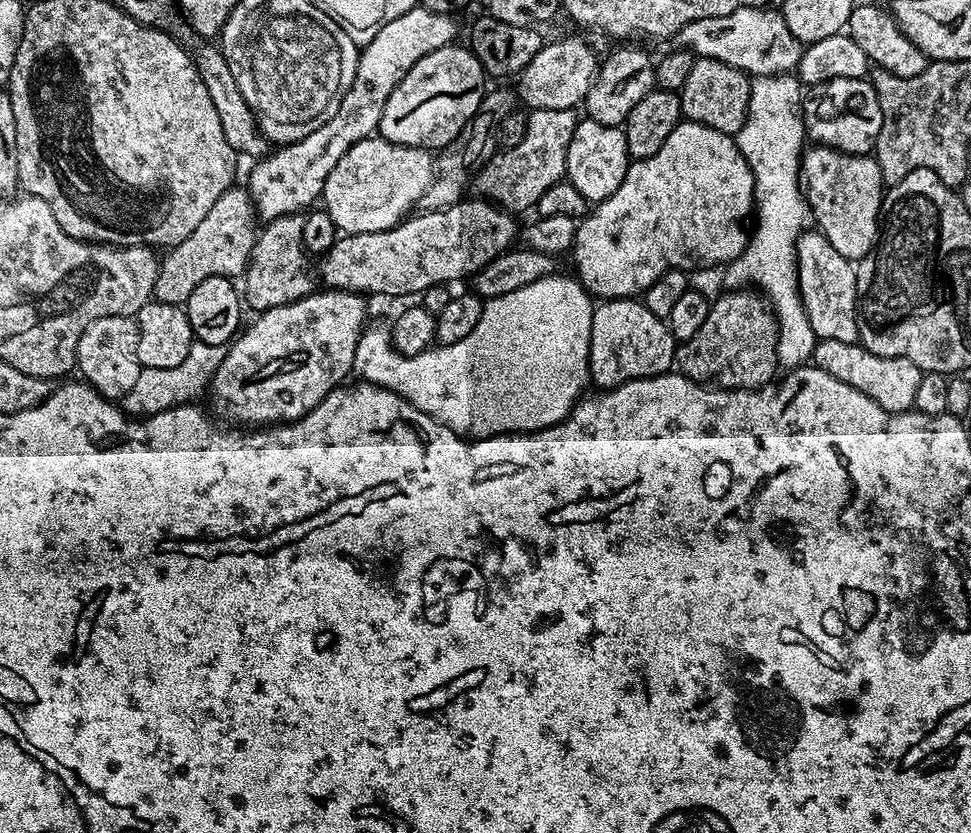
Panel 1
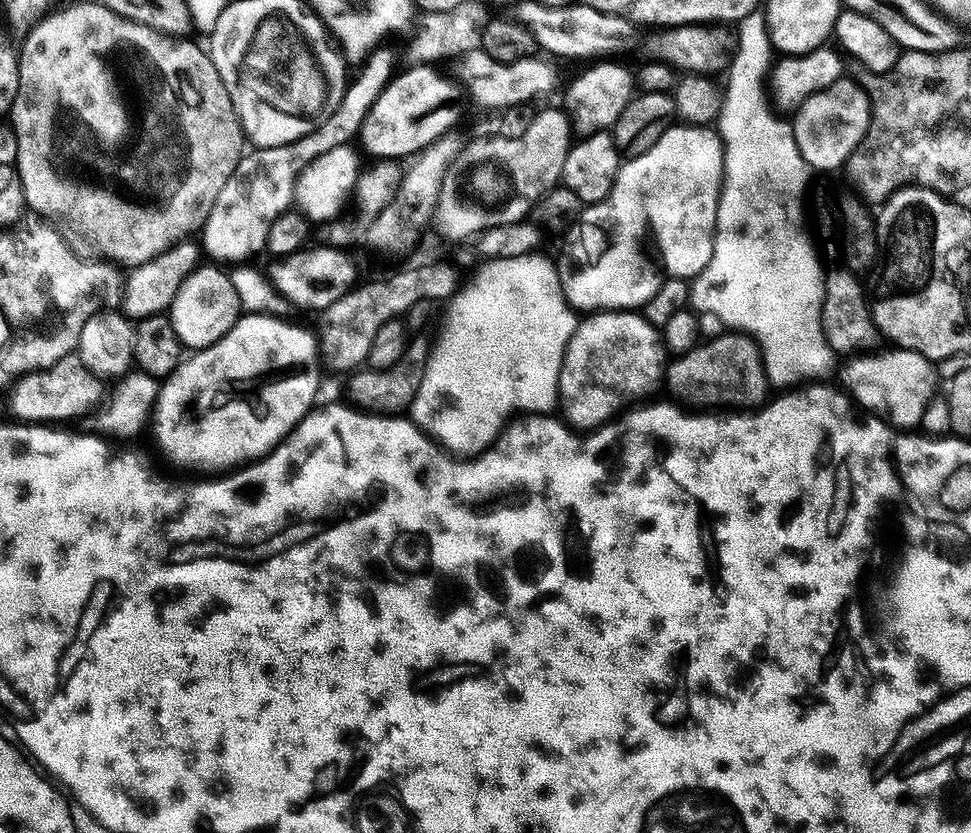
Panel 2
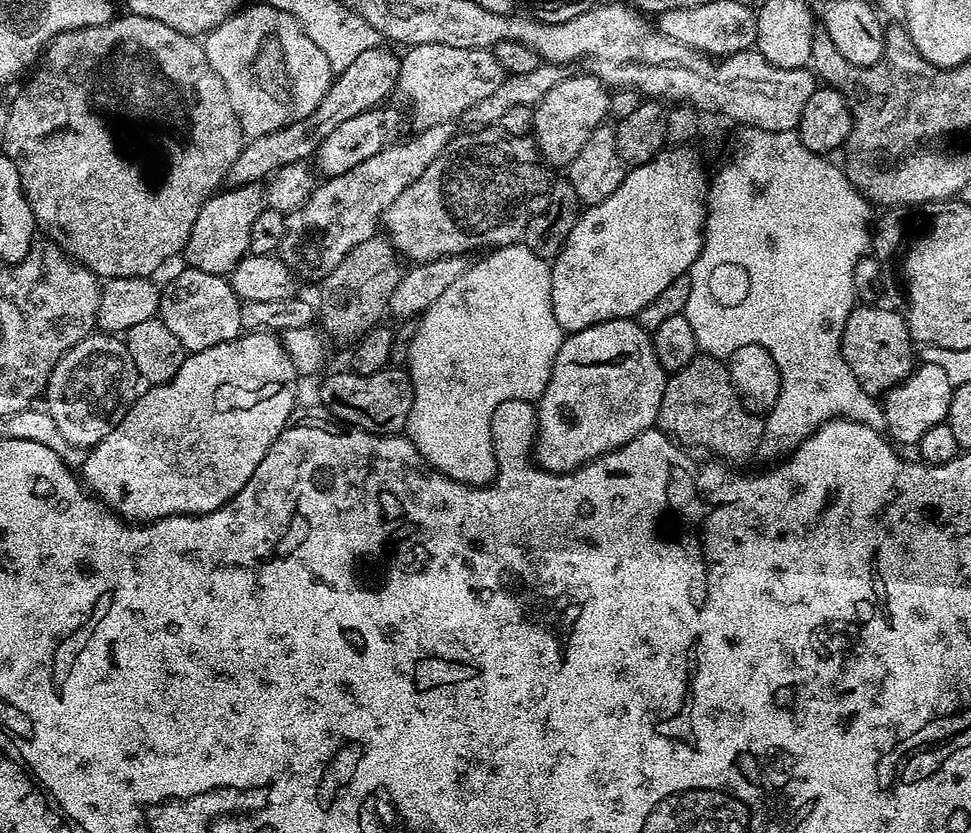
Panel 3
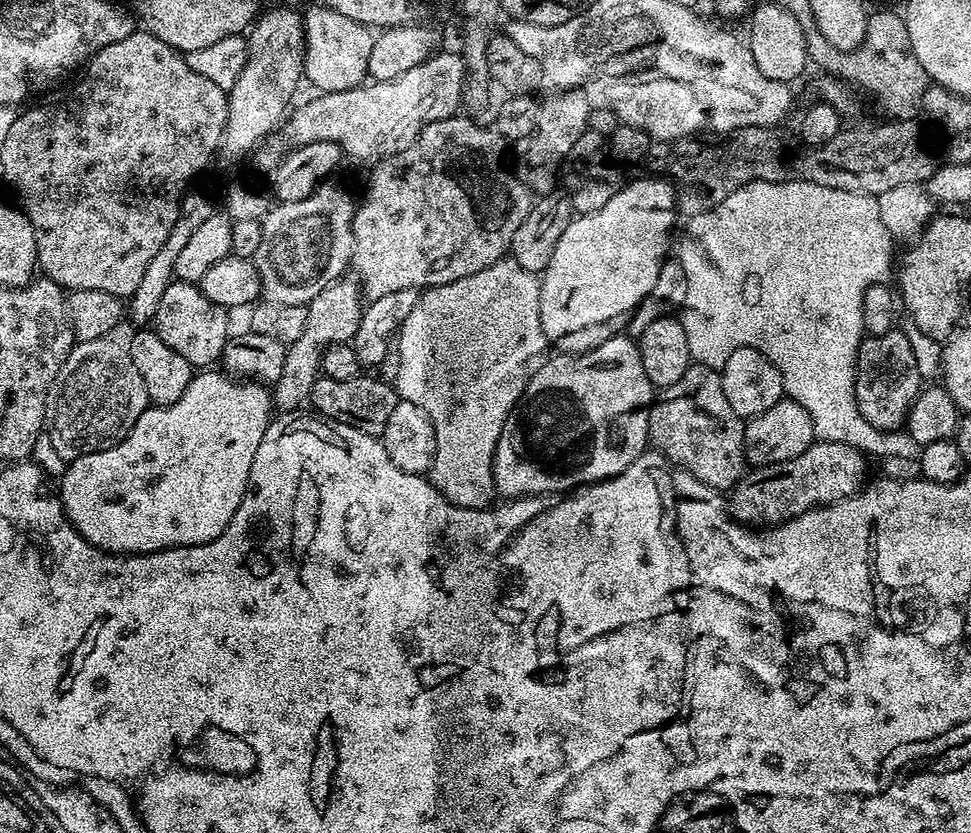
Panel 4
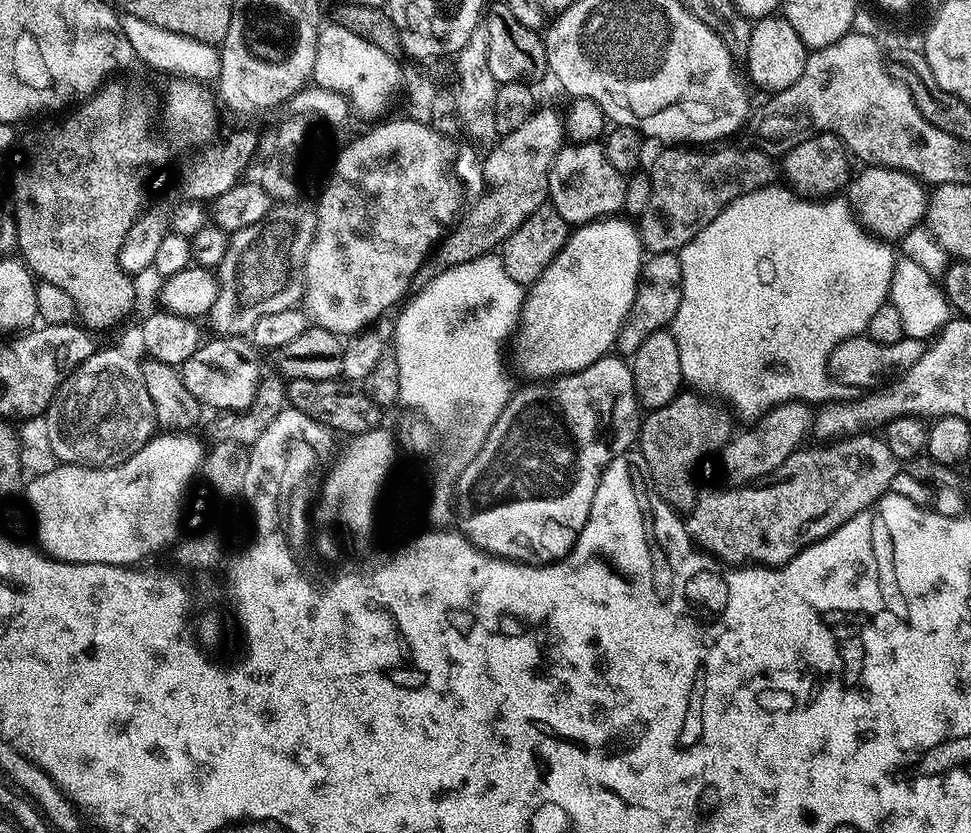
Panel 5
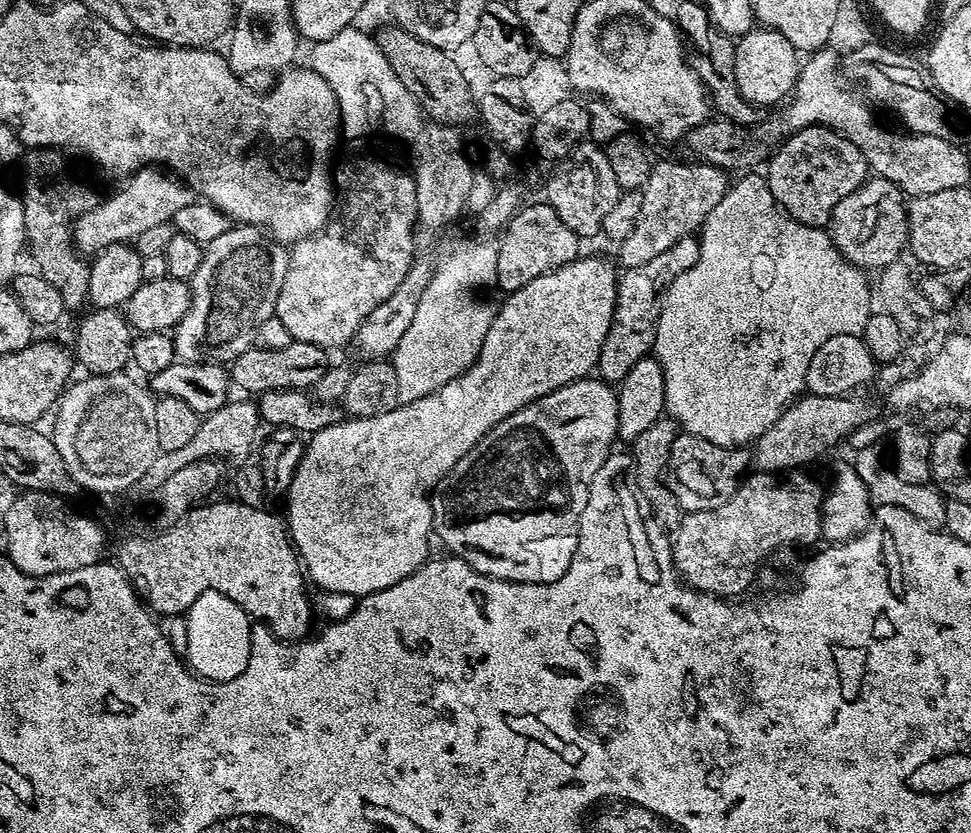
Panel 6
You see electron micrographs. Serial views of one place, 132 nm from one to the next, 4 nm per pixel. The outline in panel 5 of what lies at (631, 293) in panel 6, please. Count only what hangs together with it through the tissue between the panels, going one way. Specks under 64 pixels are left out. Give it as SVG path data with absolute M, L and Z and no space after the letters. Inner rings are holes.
M649 255L640 270L640 281L636 287L636 297L628 311L628 317L620 327L616 339L615 351L621 357L631 358L650 338L650 334L665 331L678 314L678 306L682 302L682 266L679 255Z

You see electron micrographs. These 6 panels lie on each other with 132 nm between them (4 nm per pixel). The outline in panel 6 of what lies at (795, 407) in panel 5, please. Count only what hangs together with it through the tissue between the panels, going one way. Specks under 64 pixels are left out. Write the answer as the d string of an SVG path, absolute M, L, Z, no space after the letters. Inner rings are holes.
M680 432L671 443L665 471L676 479L670 480L668 485L673 497L678 499L681 511L687 514L698 510L716 509L728 501L735 495L749 466L750 454L747 449L717 446L704 438L698 438L697 435Z

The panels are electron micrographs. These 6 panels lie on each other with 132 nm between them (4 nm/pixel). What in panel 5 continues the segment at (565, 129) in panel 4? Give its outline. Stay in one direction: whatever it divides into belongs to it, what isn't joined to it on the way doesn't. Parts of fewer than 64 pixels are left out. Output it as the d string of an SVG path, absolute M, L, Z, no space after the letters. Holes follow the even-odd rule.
M543 106L533 110L518 130L500 136L485 155L488 157L484 160L484 180L488 183L488 193L473 208L471 205L467 209L466 215L452 230L454 232L435 249L434 260L440 263L439 267L454 268L457 264L468 264L479 256L489 255L499 249L508 235L518 230L538 206L549 203L550 166L565 143L563 115Z

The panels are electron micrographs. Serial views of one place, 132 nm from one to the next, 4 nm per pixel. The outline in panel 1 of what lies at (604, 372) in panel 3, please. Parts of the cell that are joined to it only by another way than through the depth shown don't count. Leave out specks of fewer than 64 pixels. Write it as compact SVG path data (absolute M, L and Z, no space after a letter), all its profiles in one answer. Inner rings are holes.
M608 298L595 305L590 326L590 346L586 368L592 371L592 380L600 390L616 388L628 380L637 380L647 376L660 376L669 371L676 359L678 341L672 337L667 323L661 317L650 314L650 310L636 298Z

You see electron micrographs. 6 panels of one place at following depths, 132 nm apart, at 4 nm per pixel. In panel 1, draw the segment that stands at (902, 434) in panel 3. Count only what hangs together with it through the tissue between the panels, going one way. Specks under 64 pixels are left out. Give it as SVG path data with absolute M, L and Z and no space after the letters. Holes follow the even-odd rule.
M817 339L811 363L834 374L834 378L862 390L864 394L874 398L887 412L906 412L916 404L922 373L917 364L901 356L898 358L879 356L860 342L851 344Z

